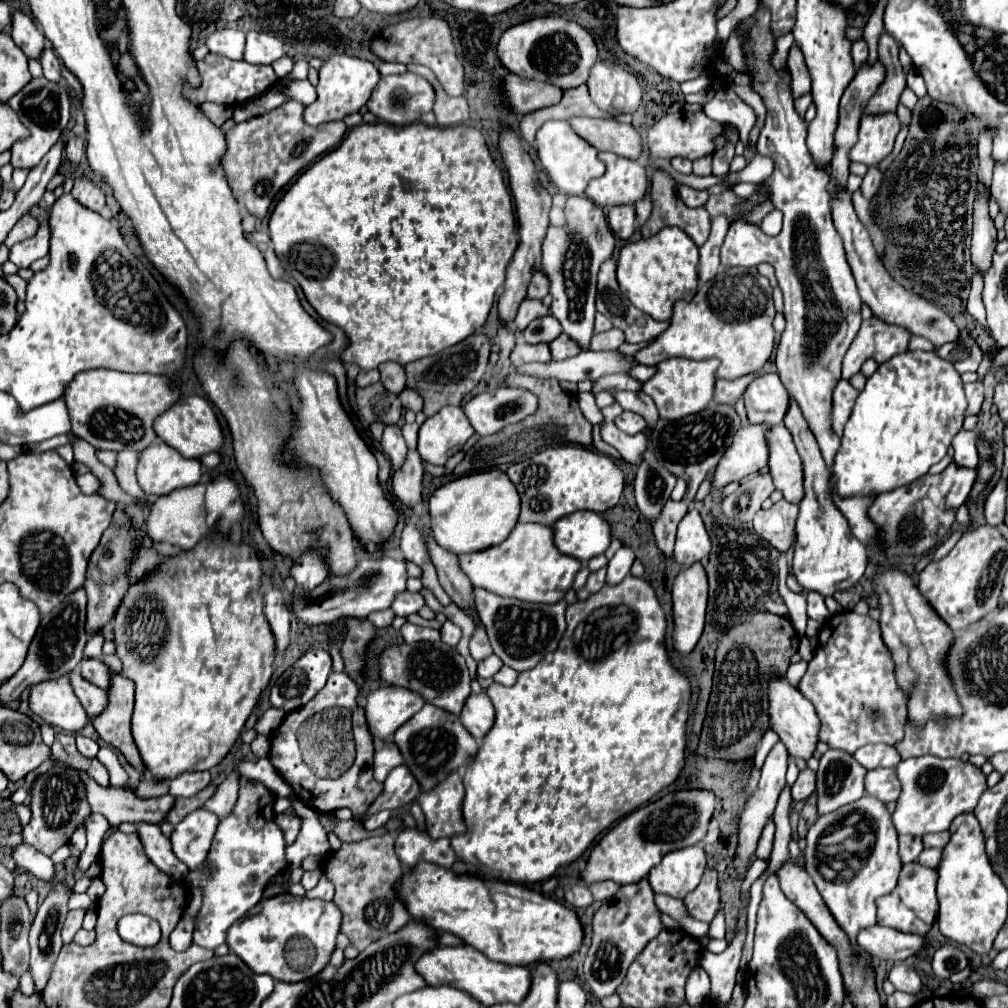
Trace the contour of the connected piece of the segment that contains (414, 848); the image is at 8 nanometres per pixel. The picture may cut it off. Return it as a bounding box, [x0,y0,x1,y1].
[396,828,456,868]

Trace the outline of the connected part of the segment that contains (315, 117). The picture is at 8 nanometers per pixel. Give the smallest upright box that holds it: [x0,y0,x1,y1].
[304,54,380,126]

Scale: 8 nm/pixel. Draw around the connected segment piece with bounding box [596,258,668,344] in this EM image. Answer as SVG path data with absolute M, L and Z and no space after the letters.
M608 258L598 272L598 296L596 308L616 328L626 334L626 342L640 344L656 338L668 328L668 322L654 320L646 312L638 310L622 292L616 280L616 260Z

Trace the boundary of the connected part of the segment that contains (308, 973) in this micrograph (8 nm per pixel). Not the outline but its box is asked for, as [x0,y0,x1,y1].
[228,894,342,982]

